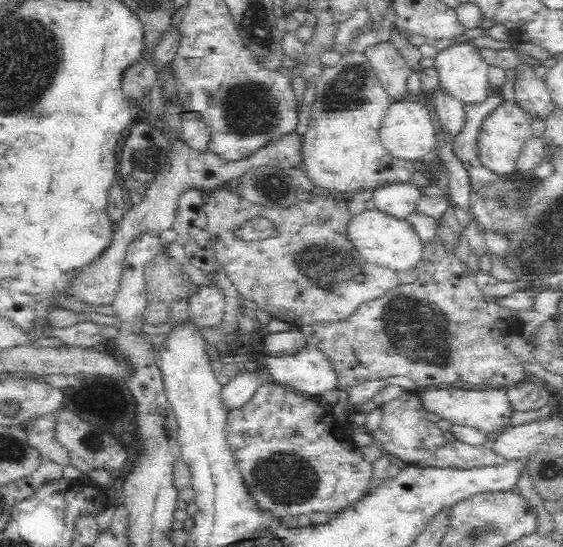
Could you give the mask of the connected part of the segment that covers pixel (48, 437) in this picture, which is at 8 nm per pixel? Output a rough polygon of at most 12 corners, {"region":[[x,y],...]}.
{"region":[[52,414],[26,429],[40,460],[62,468],[70,454],[55,442]]}

